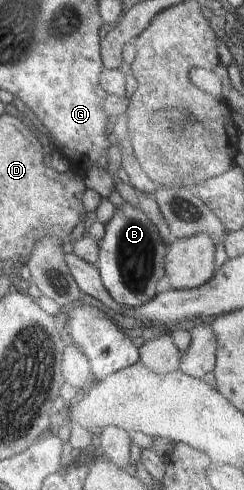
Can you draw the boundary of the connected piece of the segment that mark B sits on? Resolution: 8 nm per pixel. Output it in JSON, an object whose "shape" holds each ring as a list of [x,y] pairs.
{"shape":[[[124,203],[116,207],[112,221],[106,223],[105,235],[98,243],[99,263],[95,267],[100,269],[104,286],[116,303],[136,308],[159,295],[156,285],[167,276],[167,241],[160,235],[152,217],[138,204]]]}

